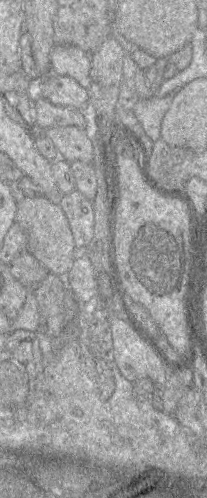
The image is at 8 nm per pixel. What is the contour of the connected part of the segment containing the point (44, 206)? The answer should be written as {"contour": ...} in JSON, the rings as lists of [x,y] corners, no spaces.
{"contour":[[[46,196],[25,197],[17,202],[16,220],[27,236],[27,250],[49,273],[66,276],[75,259],[75,243],[68,219],[57,200]]]}

